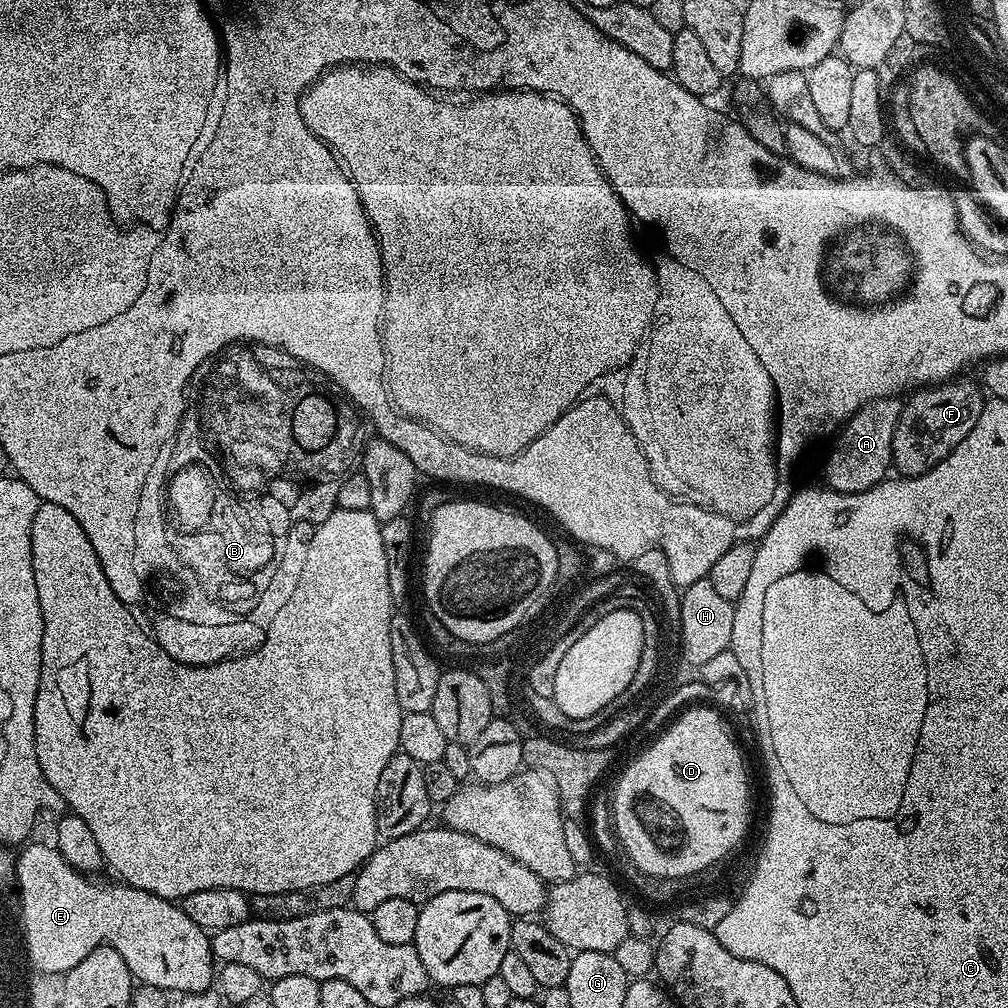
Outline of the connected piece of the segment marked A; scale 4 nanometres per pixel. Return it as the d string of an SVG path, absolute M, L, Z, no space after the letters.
M896 398L871 400L849 416L848 421L835 433L836 441L824 460L824 480L836 492L854 494L870 490L889 475L892 468L892 443L894 426L898 426L901 401Z

